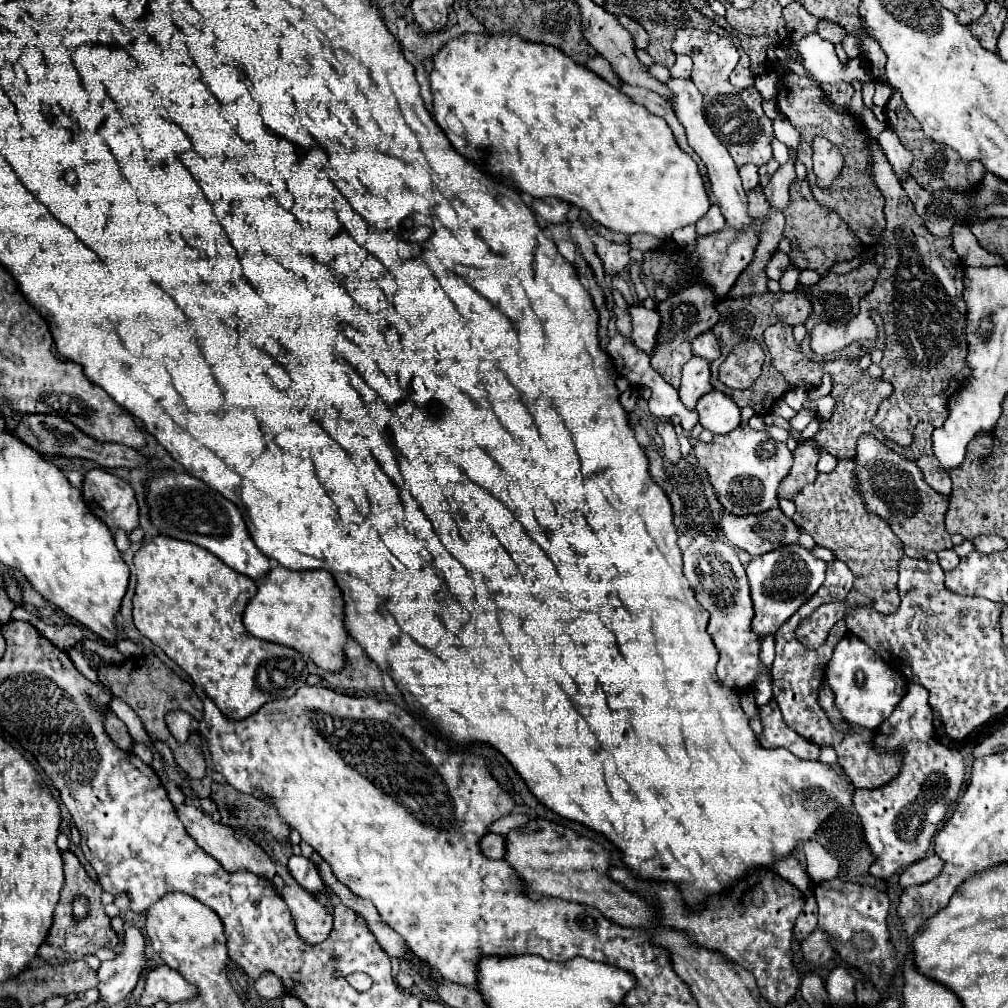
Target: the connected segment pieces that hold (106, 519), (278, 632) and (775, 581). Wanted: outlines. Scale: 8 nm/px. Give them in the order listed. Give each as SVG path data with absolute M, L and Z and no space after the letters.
M95 467L85 475L81 491L83 491L83 499L85 499L87 507L93 511L93 515L97 515L111 529L125 529L127 533L131 533L139 525L139 505L135 499L135 491L121 477L111 475L101 467Z
M275 567L259 583L257 595L245 607L243 623L251 635L287 645L301 655L305 653L317 667L329 673L339 673L345 667L343 647L349 637L343 619L343 605L343 593L331 573L321 569L289 571L285 567Z
M785 545L761 557L755 557L745 567L749 585L751 585L751 599L753 599L753 621L751 627L755 635L775 635L775 631L821 587L825 581L825 561L813 557L801 545Z

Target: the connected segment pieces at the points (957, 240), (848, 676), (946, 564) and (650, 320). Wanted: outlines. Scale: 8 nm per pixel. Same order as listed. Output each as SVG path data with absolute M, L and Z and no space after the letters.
M957 225L951 229L951 239L953 239L953 247L957 251L957 255L961 257L963 265L971 265L971 267L979 267L979 265L1005 265L1003 259L995 253L985 251L975 235L971 233L971 229L967 225Z
M849 633L837 643L833 657L827 663L827 681L835 691L835 705L841 715L849 723L865 729L877 729L893 713L907 691L907 681L903 681L903 675L883 663L883 659L879 659L871 647Z
M949 549L949 551L939 551L937 557L939 557L939 565L941 565L943 571L949 571L949 569L953 569L953 567L959 565L959 557L957 557L957 553L955 553L953 549Z
M631 305L627 307L629 315L631 315L631 341L637 349L651 353L655 347L655 337L659 331L659 315L657 311L649 311L643 305Z

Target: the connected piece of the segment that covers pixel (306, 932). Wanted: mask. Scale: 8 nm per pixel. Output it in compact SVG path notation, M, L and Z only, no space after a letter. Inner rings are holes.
M285 877L285 887L281 891L281 897L285 899L293 915L297 935L305 943L317 945L327 939L327 935L333 929L333 917L311 893L303 891L299 883L295 883L295 879Z

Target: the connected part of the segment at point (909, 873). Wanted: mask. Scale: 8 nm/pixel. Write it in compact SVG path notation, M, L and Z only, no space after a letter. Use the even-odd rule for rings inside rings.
M927 855L925 859L909 865L909 867L899 875L899 885L905 889L905 887L911 887L911 885L927 883L927 881L935 879L941 869L943 869L943 861L941 861L937 855Z

